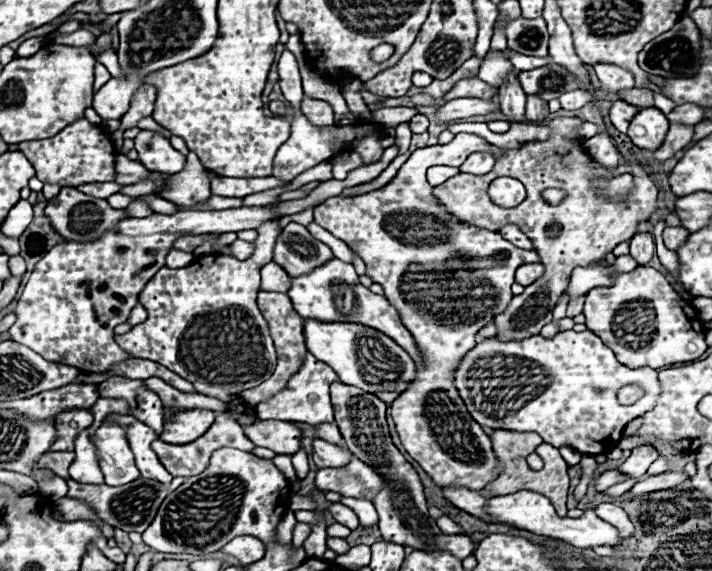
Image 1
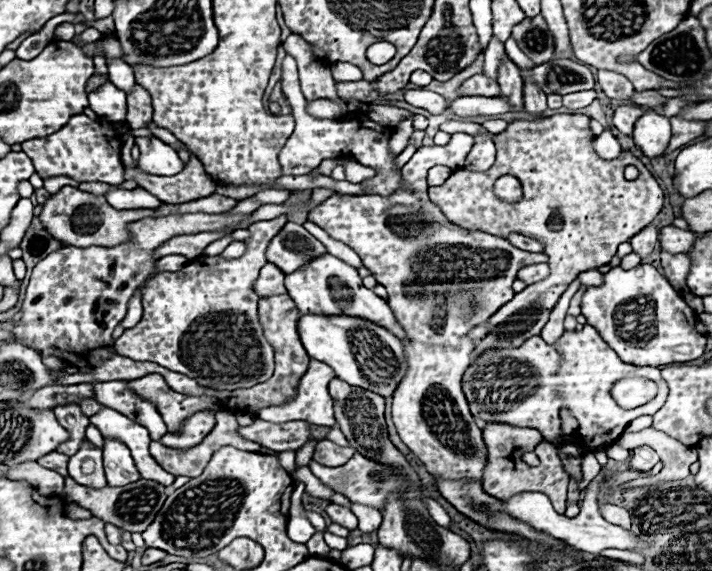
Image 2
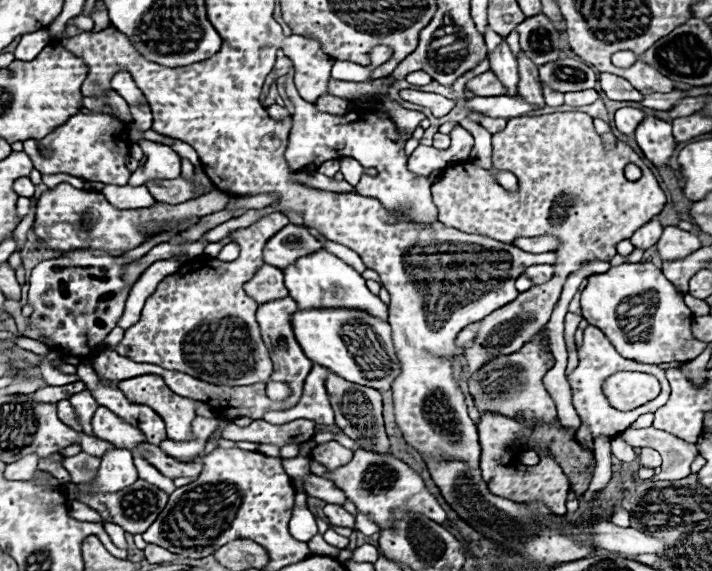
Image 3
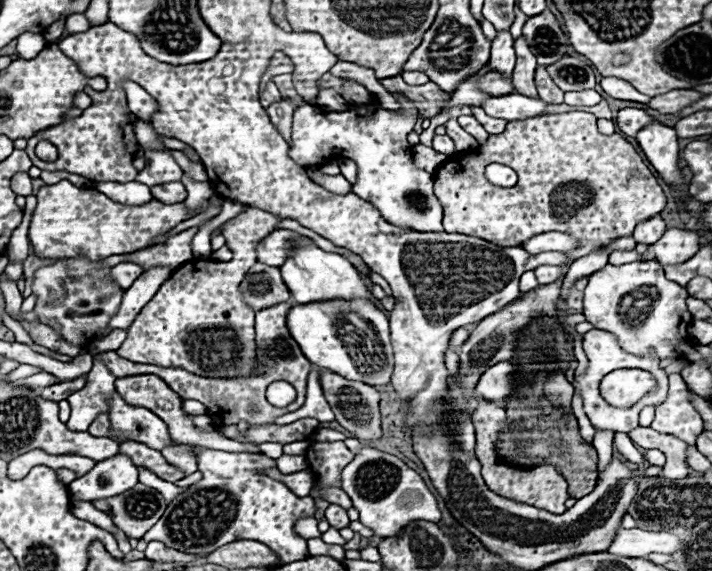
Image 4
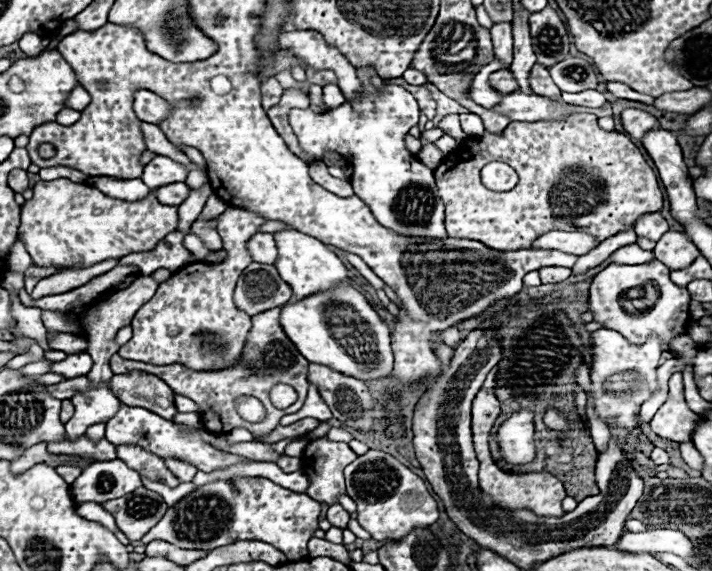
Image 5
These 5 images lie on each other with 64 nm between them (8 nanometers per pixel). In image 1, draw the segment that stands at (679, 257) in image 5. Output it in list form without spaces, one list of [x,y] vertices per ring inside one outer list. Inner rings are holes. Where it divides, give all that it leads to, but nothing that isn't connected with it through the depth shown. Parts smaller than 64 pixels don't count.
[[[666,226],[666,228],[664,228],[664,244],[666,244],[666,248],[668,248],[668,250],[674,250],[674,248],[682,246],[682,244],[686,242],[688,234],[690,234],[690,232],[688,232],[686,228],[682,228],[682,226],[676,226],[676,228]]]

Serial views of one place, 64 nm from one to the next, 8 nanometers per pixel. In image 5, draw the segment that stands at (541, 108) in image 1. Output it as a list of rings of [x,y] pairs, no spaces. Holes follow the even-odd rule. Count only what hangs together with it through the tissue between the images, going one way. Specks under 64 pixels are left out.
[[[522,8],[522,14],[524,14],[522,20],[514,18],[514,22],[512,22],[512,26],[514,26],[514,30],[512,30],[514,32],[514,62],[512,62],[510,70],[514,72],[514,78],[518,80],[520,92],[532,92],[528,76],[530,76],[532,66],[536,64],[536,56],[532,52],[530,34],[528,34],[528,16],[530,16],[530,12],[526,12]]]

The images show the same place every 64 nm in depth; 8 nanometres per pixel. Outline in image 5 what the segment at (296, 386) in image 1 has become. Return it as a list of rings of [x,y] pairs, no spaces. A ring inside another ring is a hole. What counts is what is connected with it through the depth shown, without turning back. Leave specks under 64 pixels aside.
[[[310,384],[310,388],[308,388],[308,398],[306,398],[304,406],[302,406],[298,412],[283,416],[280,424],[287,426],[298,422],[298,420],[302,420],[302,418],[316,418],[316,420],[320,420],[320,422],[326,422],[326,420],[332,418],[330,408],[328,408],[326,402],[320,398],[318,388],[316,388],[314,384]]]

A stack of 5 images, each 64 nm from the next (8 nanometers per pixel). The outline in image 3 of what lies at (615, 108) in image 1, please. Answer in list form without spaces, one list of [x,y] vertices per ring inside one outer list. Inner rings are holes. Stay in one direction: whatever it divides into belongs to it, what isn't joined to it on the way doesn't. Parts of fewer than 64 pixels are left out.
[[[620,108],[620,110],[616,110],[616,114],[614,114],[614,122],[616,122],[616,128],[622,132],[622,134],[626,134],[626,136],[632,136],[634,134],[634,130],[636,130],[636,126],[644,120],[644,112],[642,110],[638,110],[638,108]]]

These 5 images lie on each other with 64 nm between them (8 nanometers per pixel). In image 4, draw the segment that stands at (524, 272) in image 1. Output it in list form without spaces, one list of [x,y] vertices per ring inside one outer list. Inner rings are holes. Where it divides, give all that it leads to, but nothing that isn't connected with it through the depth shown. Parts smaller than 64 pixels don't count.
[[[538,266],[538,268],[534,268],[534,274],[536,274],[540,284],[550,284],[550,282],[554,282],[554,280],[564,276],[560,266]]]

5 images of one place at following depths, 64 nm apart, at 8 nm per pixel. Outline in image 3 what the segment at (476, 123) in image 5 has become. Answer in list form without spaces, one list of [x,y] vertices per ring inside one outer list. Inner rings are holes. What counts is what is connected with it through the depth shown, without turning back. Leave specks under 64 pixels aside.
[[[462,120],[460,126],[464,126],[472,136],[474,136],[474,148],[468,156],[468,160],[474,160],[474,164],[482,166],[482,168],[490,168],[492,166],[492,142],[490,142],[490,132],[486,132],[480,124],[470,122],[470,120]]]

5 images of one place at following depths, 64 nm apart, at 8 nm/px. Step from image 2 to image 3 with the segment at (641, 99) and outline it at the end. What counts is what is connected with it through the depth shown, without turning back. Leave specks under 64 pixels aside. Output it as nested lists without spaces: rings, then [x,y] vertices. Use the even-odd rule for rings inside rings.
[[[674,90],[674,92],[668,92],[668,94],[654,92],[654,94],[642,98],[642,106],[654,108],[654,110],[670,110],[676,104],[676,100],[680,100],[680,98],[684,98],[684,94],[680,90]]]

